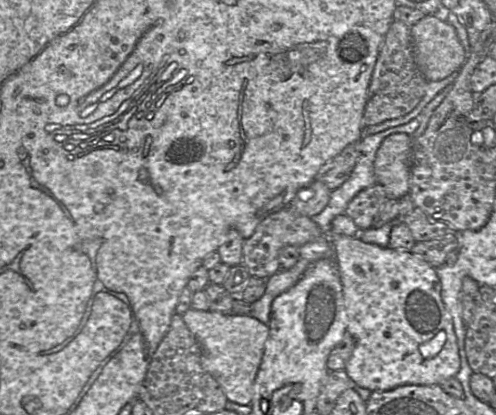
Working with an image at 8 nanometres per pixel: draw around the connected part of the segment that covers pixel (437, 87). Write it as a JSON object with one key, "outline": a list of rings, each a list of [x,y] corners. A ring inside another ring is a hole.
{"outline":[[[453,72],[448,77],[439,81],[428,81],[426,83],[426,91],[425,91],[424,96],[422,97],[419,104],[411,112],[399,118],[387,120],[377,125],[364,126],[362,129],[362,137],[372,135],[375,133],[379,133],[388,128],[406,124],[410,122],[412,119],[416,118],[422,112],[422,110],[426,107],[426,105],[438,93],[440,93],[445,87],[453,84],[454,80],[456,79],[457,73],[458,72]]]}

